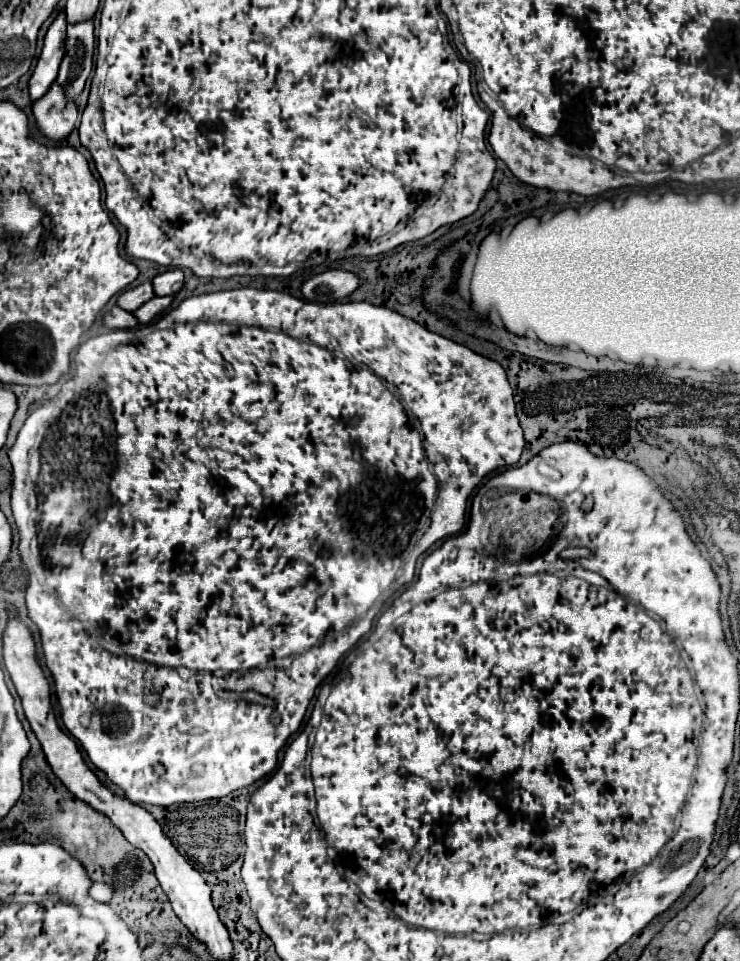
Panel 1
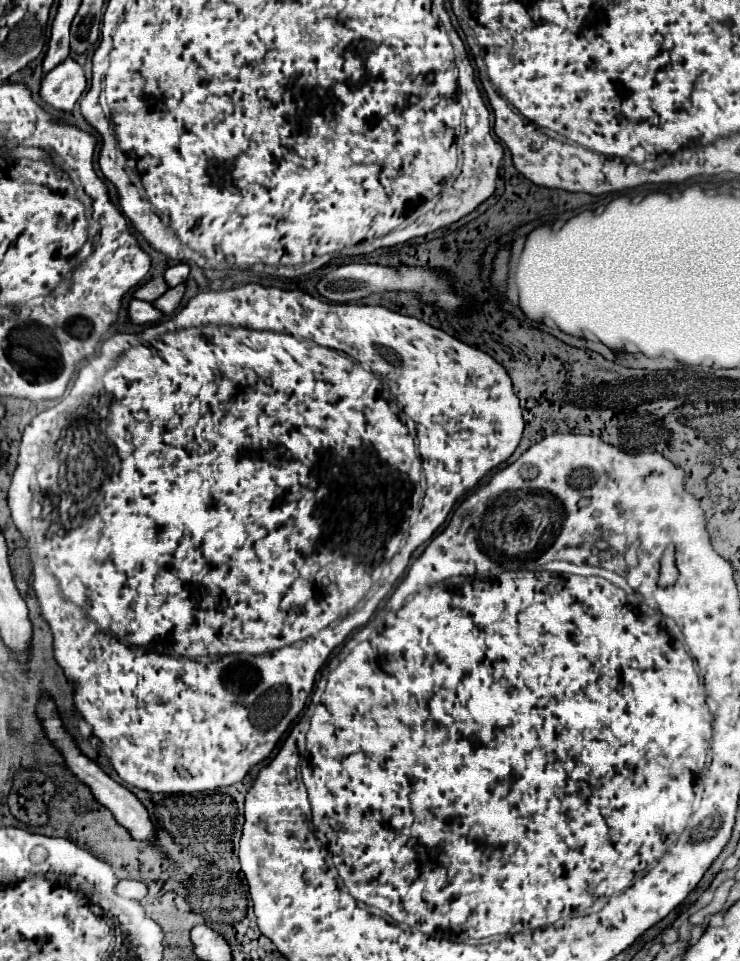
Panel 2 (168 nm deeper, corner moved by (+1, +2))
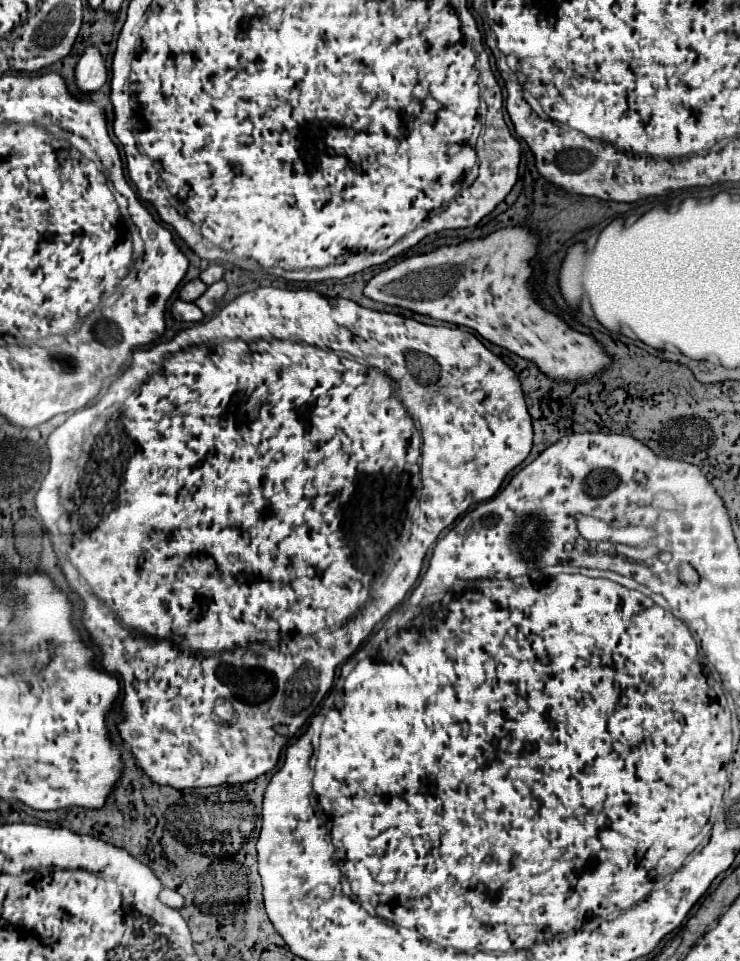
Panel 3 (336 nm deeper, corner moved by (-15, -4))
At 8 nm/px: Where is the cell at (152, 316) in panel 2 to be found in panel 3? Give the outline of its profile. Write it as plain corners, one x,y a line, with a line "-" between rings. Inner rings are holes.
176,300
172,306
172,316
176,320
186,320
186,322
200,322
204,318
204,312
194,304
194,302
184,302

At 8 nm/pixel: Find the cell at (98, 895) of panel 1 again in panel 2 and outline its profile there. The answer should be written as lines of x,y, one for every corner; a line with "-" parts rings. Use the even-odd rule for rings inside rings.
120,880
116,884
116,894
124,896
124,898
140,900
146,896
146,886
142,882
136,882
136,880

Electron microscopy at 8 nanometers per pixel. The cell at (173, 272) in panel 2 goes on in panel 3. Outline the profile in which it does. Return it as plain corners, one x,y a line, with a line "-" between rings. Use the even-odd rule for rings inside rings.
214,264
214,266
210,266
208,270
204,270
200,274
200,280
208,282
208,284
214,284
214,282
218,282
224,276
224,272
226,272
226,268
222,264

